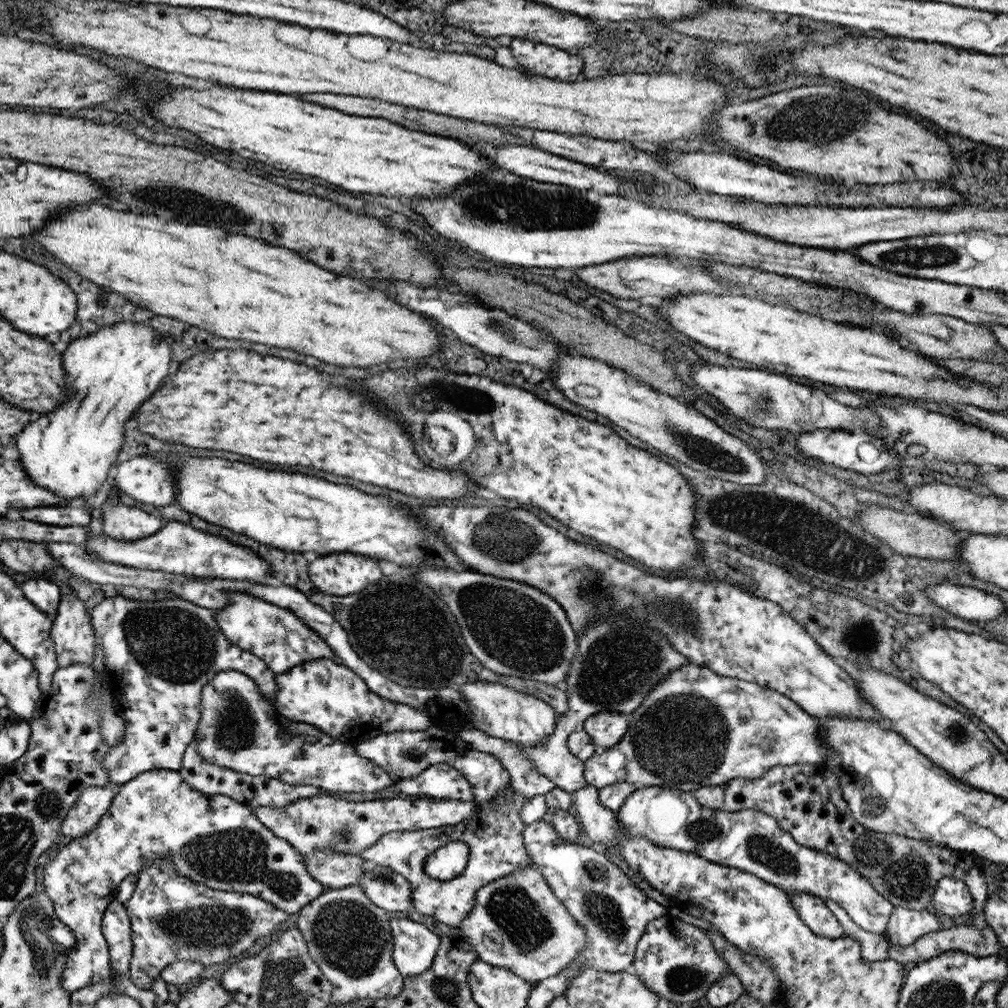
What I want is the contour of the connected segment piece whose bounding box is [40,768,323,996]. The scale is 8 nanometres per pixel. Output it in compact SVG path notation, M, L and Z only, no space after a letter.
M155 768L141 772L133 779L129 779L127 783L123 783L119 787L115 788L115 796L112 799L112 804L107 810L107 814L103 817L97 827L93 828L92 832L79 837L79 839L71 839L70 842L61 848L55 857L51 858L52 861L40 870L43 879L44 893L51 897L53 905L55 907L56 917L59 922L62 922L71 929L73 936L75 937L76 945L68 953L67 962L64 964L63 970L60 974L61 988L64 988L71 996L72 992L79 990L81 987L87 987L89 985L103 982L109 976L109 957L108 947L104 936L101 936L101 926L99 926L99 920L101 920L101 912L105 910L105 906L111 902L111 896L118 890L119 883L129 875L137 876L140 874L142 868L145 868L145 863L157 864L161 859L167 859L176 870L176 872L183 877L187 877L188 880L196 881L197 884L204 885L207 888L221 889L225 892L240 892L250 894L256 897L260 897L261 900L268 901L269 904L276 905L277 908L288 912L292 917L301 908L304 908L313 899L322 894L322 886L319 881L313 880L311 874L305 869L303 856L296 852L295 849L289 845L289 842L277 837L275 833L269 828L265 828L261 822L257 821L257 818L252 814L250 809L245 806L241 806L235 802L235 800L229 798L229 796L216 795L204 795L193 789L187 782L180 776L178 771L163 770Z

